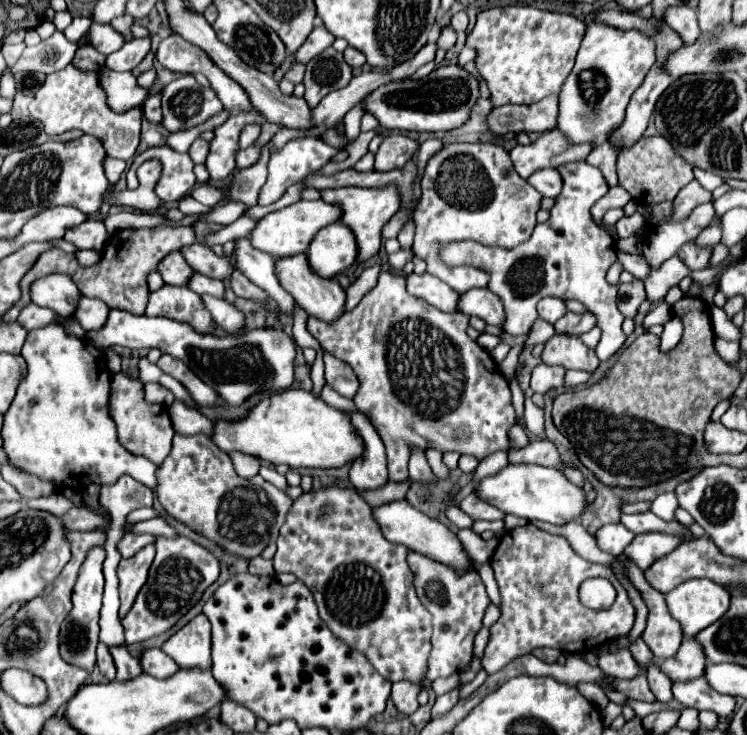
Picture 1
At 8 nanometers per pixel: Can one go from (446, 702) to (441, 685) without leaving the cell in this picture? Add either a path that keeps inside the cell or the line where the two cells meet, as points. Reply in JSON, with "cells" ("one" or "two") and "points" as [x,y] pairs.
{"cells":"two","points":[[438,697],[445,695],[446,693],[450,693],[450,691],[453,691],[456,688],[459,688]]}

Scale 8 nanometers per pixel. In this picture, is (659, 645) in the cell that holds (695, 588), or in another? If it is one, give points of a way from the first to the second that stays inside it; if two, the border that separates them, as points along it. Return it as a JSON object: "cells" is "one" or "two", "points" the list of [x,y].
{"cells":"two","points":[[665,594],[666,605],[668,606],[668,609],[670,610],[672,617],[676,619],[676,621],[680,623],[680,625],[682,626],[683,636]]}

